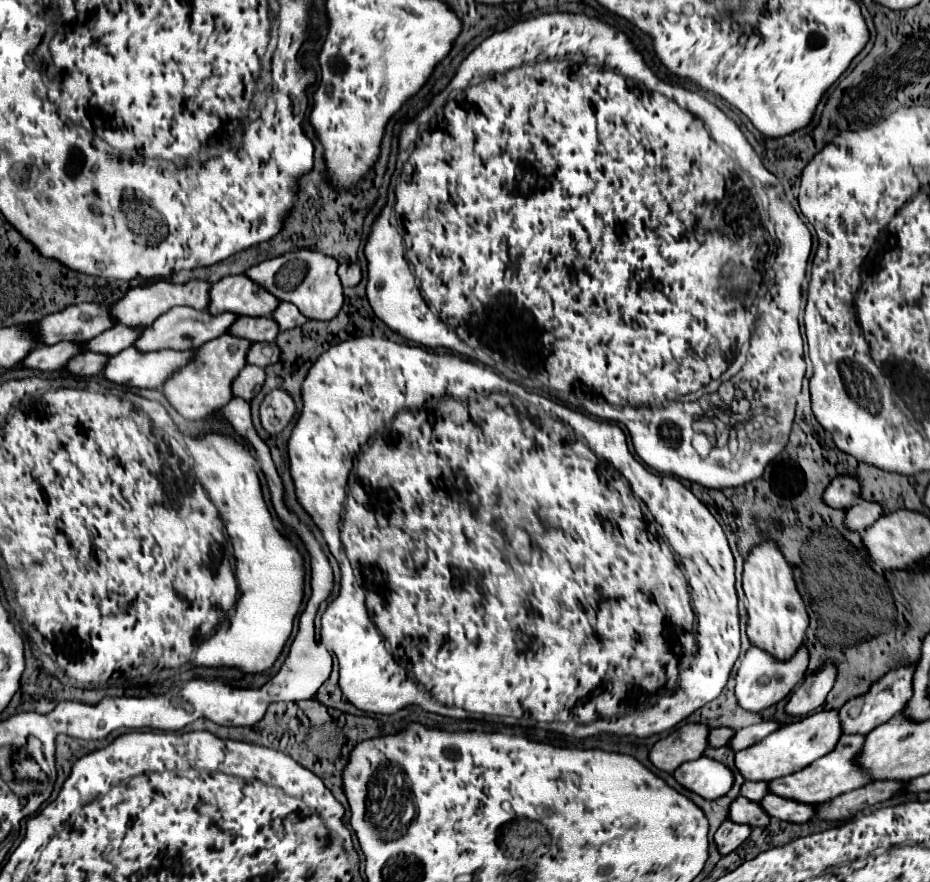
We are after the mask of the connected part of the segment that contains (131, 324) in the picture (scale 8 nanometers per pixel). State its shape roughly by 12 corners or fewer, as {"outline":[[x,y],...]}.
{"outline":[[160,280],[110,306],[114,324],[146,328],[174,306],[204,310],[204,280]]}

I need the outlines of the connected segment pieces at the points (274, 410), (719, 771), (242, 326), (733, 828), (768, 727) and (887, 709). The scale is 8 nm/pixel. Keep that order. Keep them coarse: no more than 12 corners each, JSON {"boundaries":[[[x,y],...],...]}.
{"boundaries":[[[282,390],[260,404],[260,422],[268,434],[282,432],[296,406]],[[706,756],[674,772],[680,786],[706,800],[734,782],[722,762]],[[240,316],[226,330],[248,342],[272,344],[272,318]],[[726,820],[714,834],[718,852],[734,852],[748,836],[746,824]],[[778,722],[738,730],[728,742],[734,752],[744,750],[780,728]],[[912,668],[838,710],[842,734],[866,736],[908,700]]]}

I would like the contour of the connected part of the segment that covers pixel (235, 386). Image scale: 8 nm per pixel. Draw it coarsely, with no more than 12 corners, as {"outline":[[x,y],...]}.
{"outline":[[244,366],[232,382],[232,396],[250,402],[266,372]]}

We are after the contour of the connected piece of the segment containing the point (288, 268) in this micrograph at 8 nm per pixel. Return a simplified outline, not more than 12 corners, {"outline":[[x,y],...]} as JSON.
{"outline":[[298,250],[244,274],[308,320],[344,304],[334,258]]}

